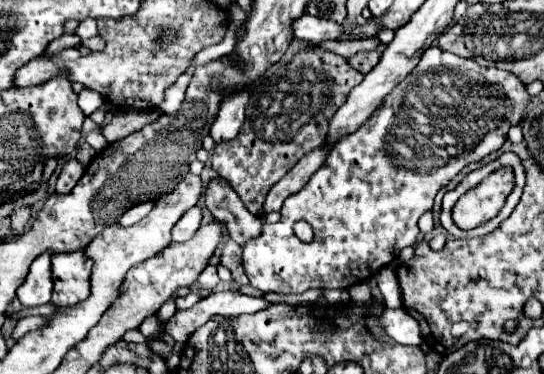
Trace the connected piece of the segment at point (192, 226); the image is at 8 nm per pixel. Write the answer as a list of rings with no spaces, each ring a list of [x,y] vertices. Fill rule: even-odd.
[[[192,207],[188,209],[180,221],[172,227],[172,241],[188,241],[200,227],[200,221],[202,221],[202,211],[200,207]]]

